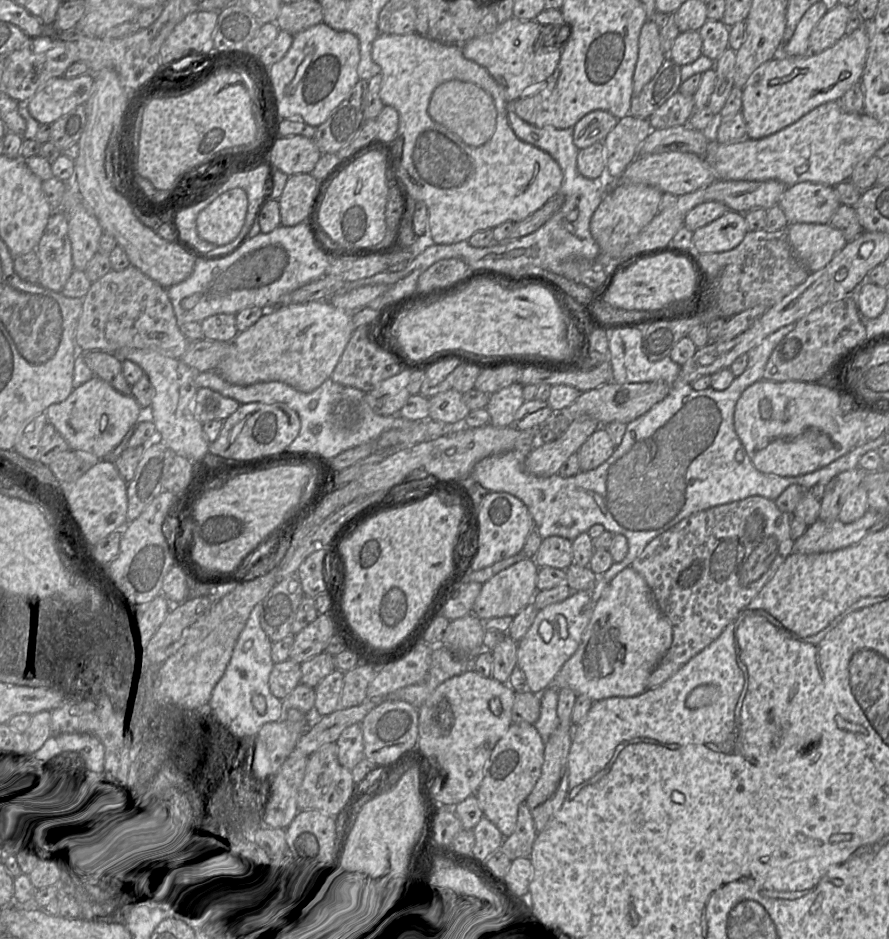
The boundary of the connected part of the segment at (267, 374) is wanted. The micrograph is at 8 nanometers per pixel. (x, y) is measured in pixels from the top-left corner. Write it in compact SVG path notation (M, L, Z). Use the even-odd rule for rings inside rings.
M328 300L269 308L254 325L236 335L230 342L230 353L213 371L236 385L280 381L301 392L310 393L331 378L353 332L352 314L333 306Z

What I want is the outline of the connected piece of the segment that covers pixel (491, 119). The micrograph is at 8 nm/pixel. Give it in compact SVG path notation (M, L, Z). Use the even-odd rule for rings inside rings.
M450 80L440 84L433 92L428 106L429 116L456 134L467 145L478 147L486 143L496 129L497 110L492 96L470 82Z

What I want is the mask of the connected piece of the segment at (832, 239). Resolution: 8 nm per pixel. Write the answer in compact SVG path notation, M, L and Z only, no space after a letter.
M795 223L787 229L793 254L809 272L824 268L847 244L842 232L829 223Z

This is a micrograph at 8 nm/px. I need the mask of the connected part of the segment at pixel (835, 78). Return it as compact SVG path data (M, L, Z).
M865 21L849 35L844 35L832 47L802 57L776 56L758 67L742 89L741 113L746 123L747 138L760 139L772 135L795 123L817 106L839 101L857 82L861 81L868 53L870 38L865 30Z

